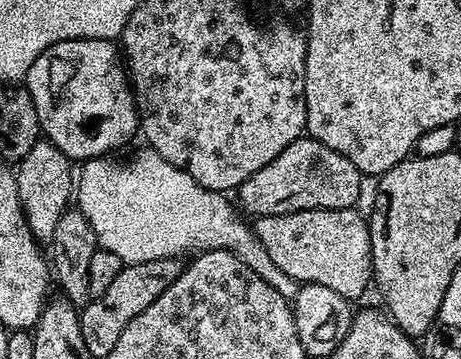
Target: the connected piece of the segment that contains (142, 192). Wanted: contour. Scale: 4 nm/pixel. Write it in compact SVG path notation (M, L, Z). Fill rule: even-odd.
M152 150L144 151L129 162L111 162L112 159L102 157L86 159L82 163L83 168L77 176L75 200L77 208L89 220L102 249L119 256L124 265L182 257L188 249L190 252L229 250L245 264L249 264L249 268L253 268L253 272L257 272L261 280L265 280L265 284L277 288L283 298L294 300L300 282L293 280L293 276L288 276L279 265L273 264L269 252L265 252L265 244L261 244L252 225L237 218L236 207L233 204L231 206L222 191L205 189L187 172L169 164L160 154Z

